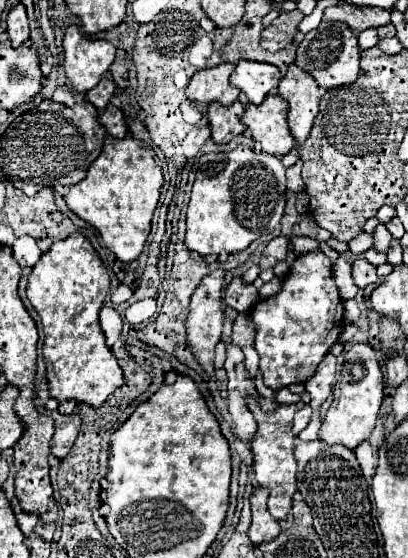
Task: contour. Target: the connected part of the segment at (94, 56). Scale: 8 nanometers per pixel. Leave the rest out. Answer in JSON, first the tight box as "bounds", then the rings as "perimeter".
{"bounds":[62,25,116,93],"perimeter":[[[70,25],[66,29],[64,45],[62,47],[64,47],[64,71],[66,71],[66,79],[70,81],[74,93],[86,93],[86,91],[90,91],[100,81],[100,77],[108,71],[108,67],[112,65],[114,55],[116,55],[116,47],[112,43],[108,43],[104,39],[88,39],[86,35],[80,33],[80,29],[76,25]]]}

